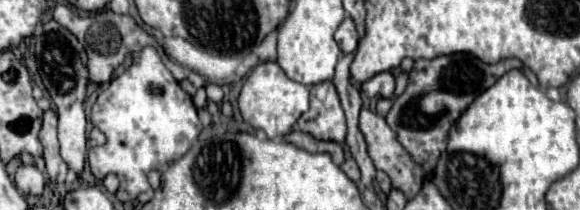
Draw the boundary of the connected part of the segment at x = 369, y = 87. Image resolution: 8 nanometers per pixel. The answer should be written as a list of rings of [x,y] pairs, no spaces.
[[[384,71],[384,73],[378,73],[376,77],[372,77],[370,81],[366,81],[362,85],[362,93],[368,95],[370,99],[374,97],[382,97],[382,99],[392,99],[394,95],[394,87],[396,87],[396,81],[394,81],[394,75],[390,71]]]

